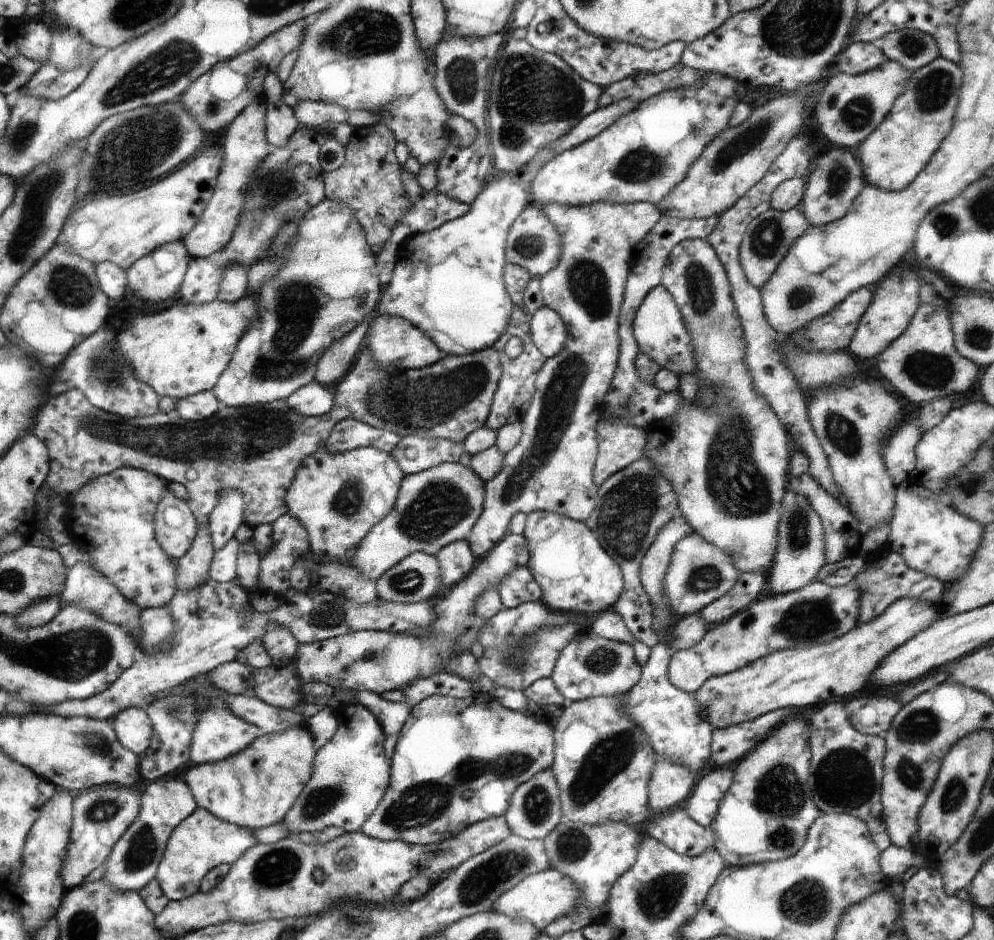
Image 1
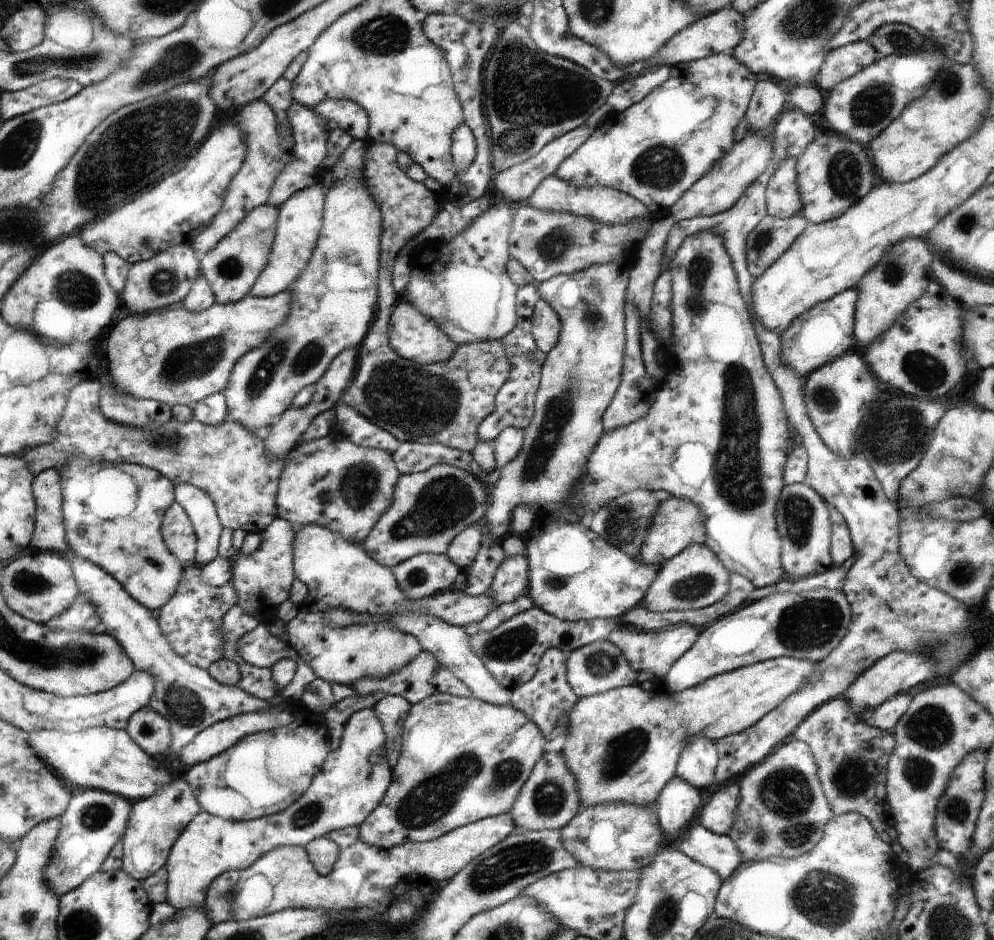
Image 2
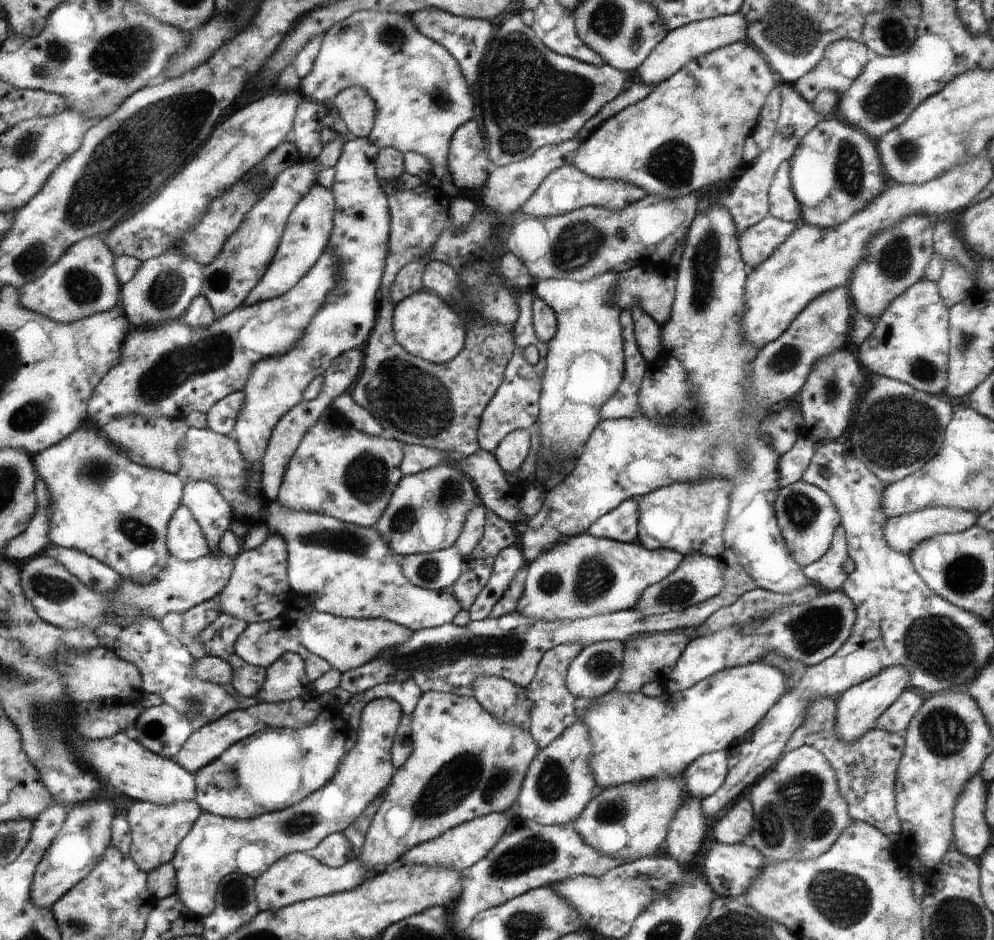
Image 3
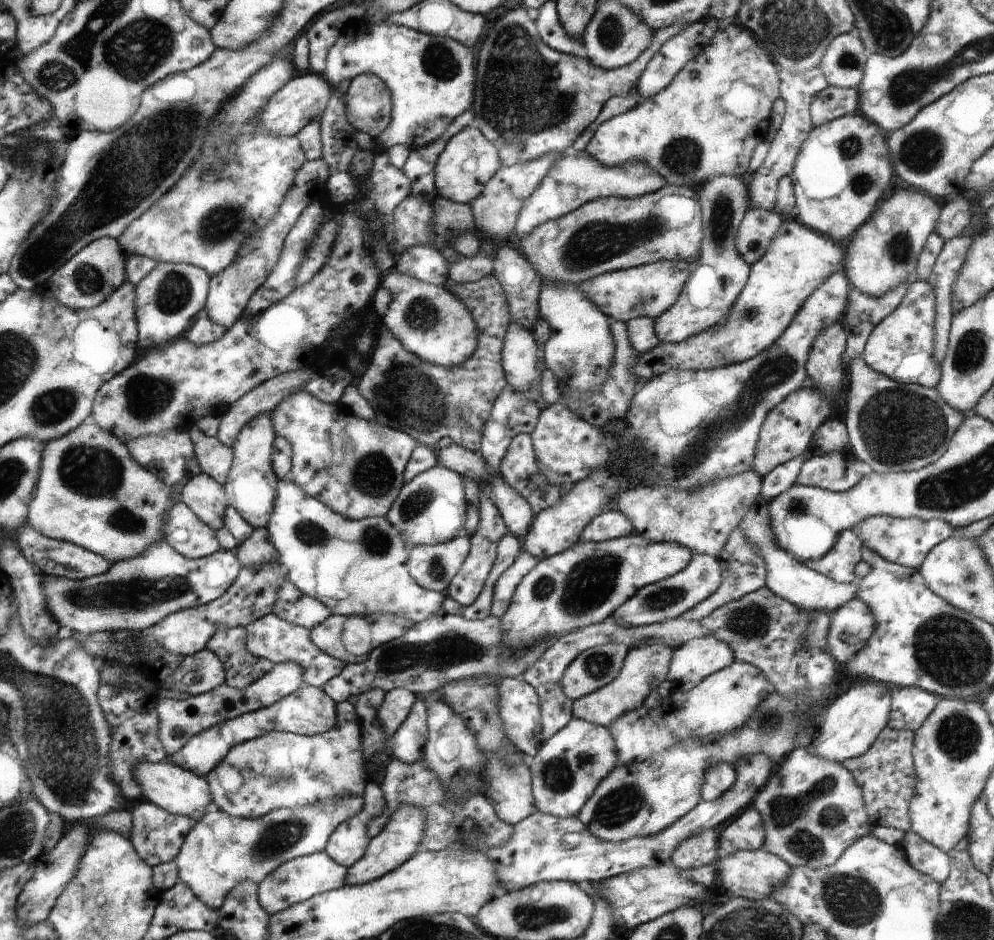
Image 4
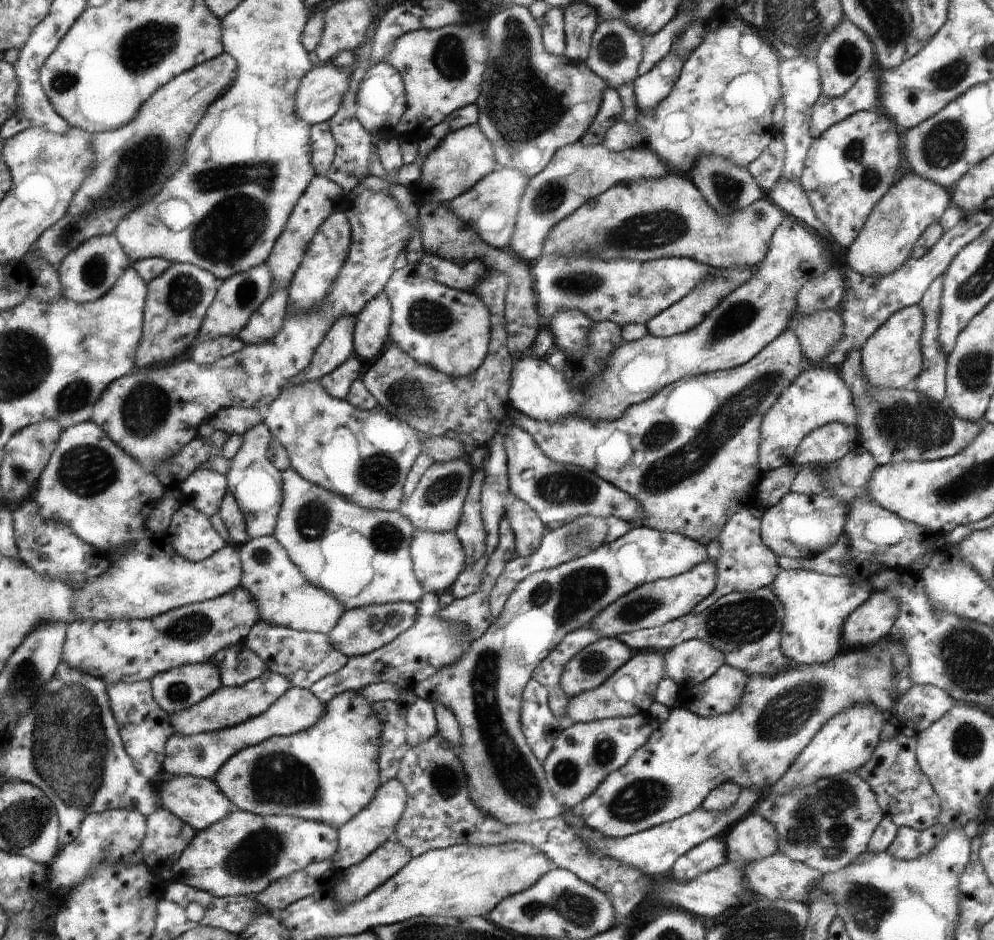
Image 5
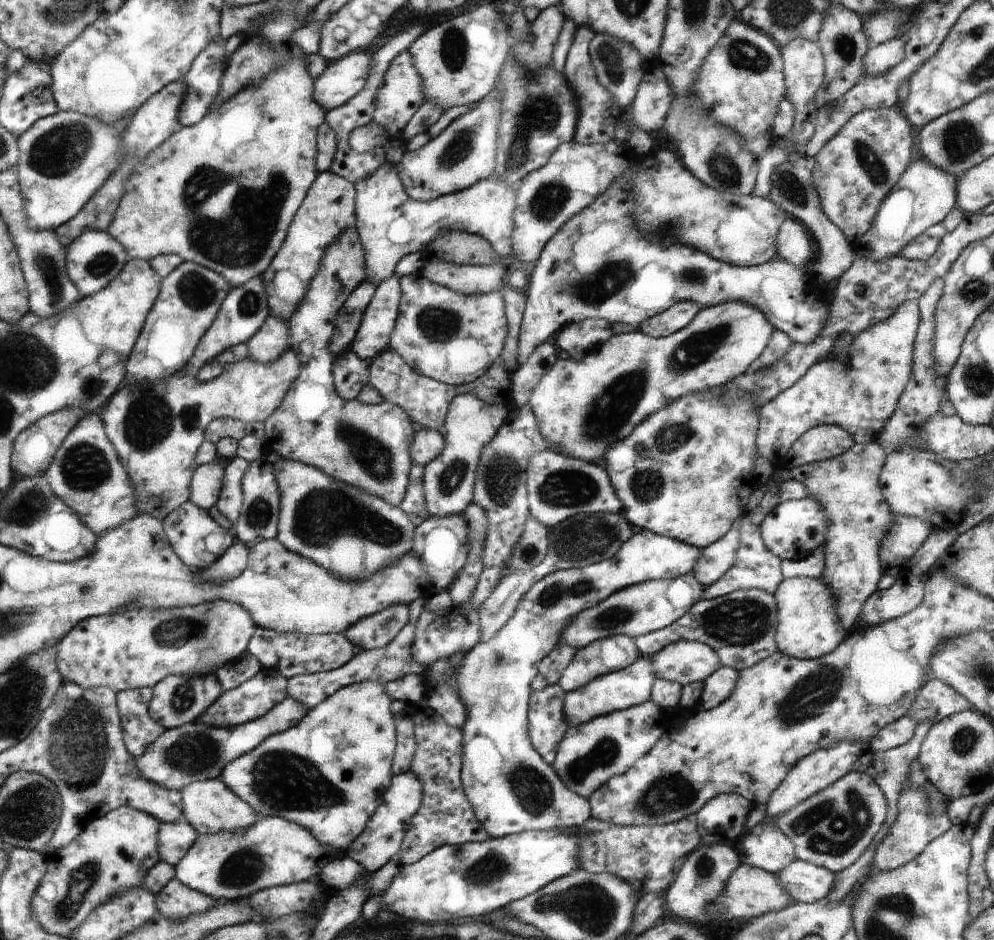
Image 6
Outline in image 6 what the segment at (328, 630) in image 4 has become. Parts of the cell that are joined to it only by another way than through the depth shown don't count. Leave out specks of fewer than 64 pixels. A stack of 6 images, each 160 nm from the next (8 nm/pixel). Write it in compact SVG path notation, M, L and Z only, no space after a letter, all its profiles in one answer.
M394 605L372 617L361 618L343 633L356 650L382 649L398 637L410 618L409 607Z

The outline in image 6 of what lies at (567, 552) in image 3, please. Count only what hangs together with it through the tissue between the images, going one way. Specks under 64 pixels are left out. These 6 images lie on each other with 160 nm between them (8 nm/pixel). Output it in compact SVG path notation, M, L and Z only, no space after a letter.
M635 530L633 536L621 546L621 550L618 554L616 554L616 557L582 568L574 567L573 569L557 570L556 572L550 573L548 576L541 578L536 585L532 586L532 588L528 590L522 602L520 602L517 612L513 614L513 617L510 618L505 626L498 632L497 636L491 638L489 641L480 640L476 646L473 646L473 648L469 650L468 654L465 656L465 661L458 669L452 669L449 660L446 659L438 659L436 662L431 664L429 668L431 672L430 678L426 680L434 682L436 679L442 679L443 681L447 681L450 677L452 677L459 682L459 691L461 692L461 697L467 706L467 721L462 726L464 733L464 746L461 781L465 795L468 797L468 800L472 805L474 817L478 819L478 822L488 833L490 839L505 837L506 835L513 835L521 833L522 831L577 829L580 825L584 825L585 822L593 816L589 799L579 795L576 791L570 790L565 783L562 782L562 779L559 777L555 768L547 763L545 759L541 757L541 753L533 746L532 738L529 734L529 701L532 700L533 678L536 677L539 672L541 661L558 647L561 640L561 634L564 633L565 628L570 624L570 621L576 618L578 613L582 613L591 606L597 605L599 602L606 600L619 590L628 589L629 586L656 579L672 580L678 577L684 577L685 574L692 572L692 568L694 568L694 565L698 562L700 555L701 549L690 546L684 541L663 537L662 535L654 534L649 530Z

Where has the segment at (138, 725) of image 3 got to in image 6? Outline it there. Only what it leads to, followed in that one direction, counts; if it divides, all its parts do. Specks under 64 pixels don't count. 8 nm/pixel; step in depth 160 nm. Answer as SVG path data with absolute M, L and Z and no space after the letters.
M263 668L258 674L249 678L232 690L225 691L217 698L218 704L209 706L198 721L215 727L235 727L264 717L273 706L285 700L288 696L288 679L281 671Z

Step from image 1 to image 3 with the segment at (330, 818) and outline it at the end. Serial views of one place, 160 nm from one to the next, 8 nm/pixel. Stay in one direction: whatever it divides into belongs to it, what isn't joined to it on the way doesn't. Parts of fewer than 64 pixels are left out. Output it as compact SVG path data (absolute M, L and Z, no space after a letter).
M393 698L370 701L361 712L357 740L343 756L334 778L304 801L286 810L261 814L245 821L201 813L194 834L182 842L178 858L174 858L179 899L200 918L215 909L216 894L230 873L242 873L257 879L282 857L290 853L308 852L320 845L329 834L346 830L370 802L384 792L397 769L393 765L392 746L404 712Z

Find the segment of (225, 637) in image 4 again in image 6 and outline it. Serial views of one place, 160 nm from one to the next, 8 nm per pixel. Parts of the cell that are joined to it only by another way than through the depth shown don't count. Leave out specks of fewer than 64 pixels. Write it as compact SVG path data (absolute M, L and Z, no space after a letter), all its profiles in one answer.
M247 650L236 660L222 665L222 670L216 670L216 676L220 680L222 690L229 691L263 669L257 658L254 658Z

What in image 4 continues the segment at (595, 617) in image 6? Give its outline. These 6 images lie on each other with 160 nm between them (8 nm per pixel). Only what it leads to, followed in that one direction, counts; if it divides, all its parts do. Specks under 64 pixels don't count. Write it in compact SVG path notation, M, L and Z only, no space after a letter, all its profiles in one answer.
M704 553L694 554L693 560L689 562L686 569L673 577L644 586L612 617L617 625L622 627L642 627L675 619L712 596L720 588L722 580L724 580L724 573L718 557Z

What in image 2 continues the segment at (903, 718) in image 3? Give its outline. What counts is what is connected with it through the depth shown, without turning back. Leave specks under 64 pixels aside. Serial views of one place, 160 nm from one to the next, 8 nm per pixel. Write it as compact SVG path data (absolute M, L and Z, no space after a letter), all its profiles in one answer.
M899 694L890 700L882 703L876 709L867 709L859 714L858 718L862 722L867 722L870 726L878 727L880 730L892 731L897 726L897 722L909 710L913 702L913 697L908 694Z

